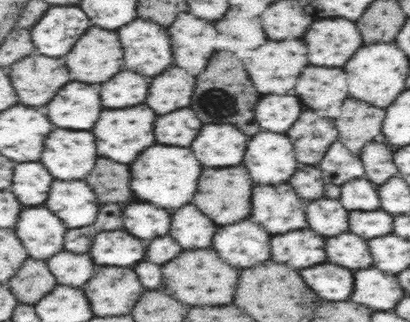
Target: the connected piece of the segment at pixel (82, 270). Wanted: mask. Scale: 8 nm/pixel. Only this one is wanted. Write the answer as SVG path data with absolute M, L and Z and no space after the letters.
M60 251L47 260L50 271L56 275L58 283L70 287L82 287L94 271L98 271L96 263L90 255L74 255L69 251Z

